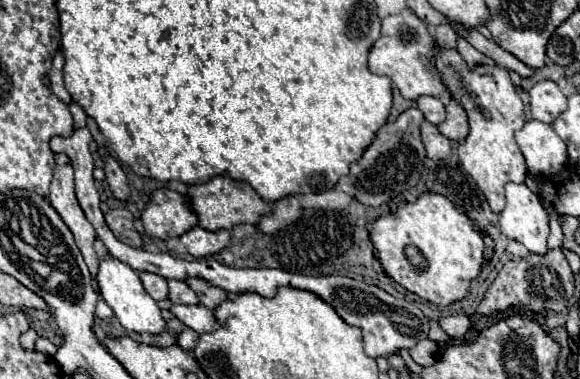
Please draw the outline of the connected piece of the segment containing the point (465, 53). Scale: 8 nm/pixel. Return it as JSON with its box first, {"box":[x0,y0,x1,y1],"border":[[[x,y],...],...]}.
{"box":[458,38,494,66],"border":[[[458,38],[458,50],[462,54],[462,58],[468,62],[468,66],[476,66],[476,64],[494,64],[494,60],[490,60],[488,56],[484,56],[482,52],[478,52],[466,38]]]}

